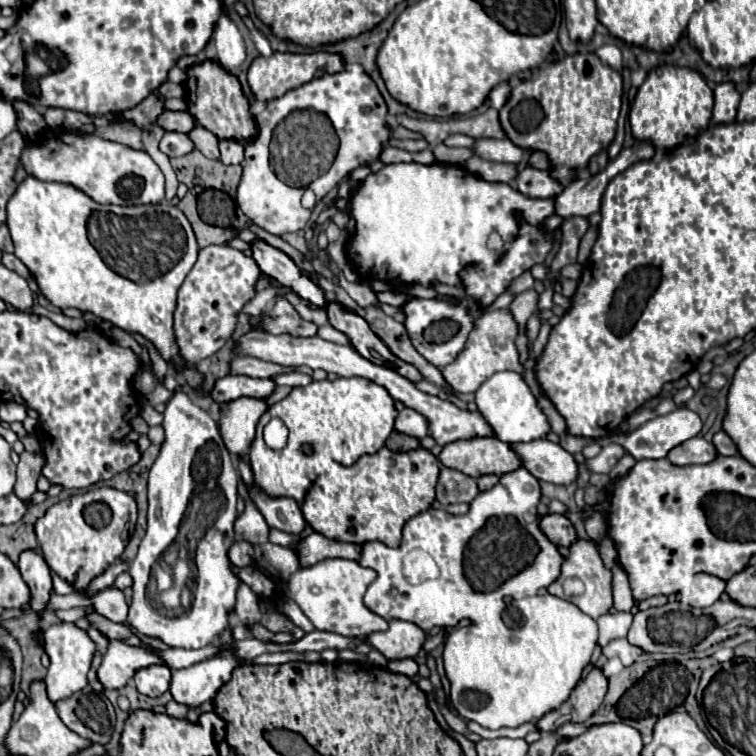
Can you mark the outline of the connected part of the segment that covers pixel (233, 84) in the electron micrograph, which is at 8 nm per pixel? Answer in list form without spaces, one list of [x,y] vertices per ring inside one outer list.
[[[210,59],[202,61],[200,65],[188,67],[186,73],[190,73],[196,79],[196,99],[188,101],[188,113],[196,119],[196,123],[212,131],[218,139],[248,141],[256,135],[256,123],[248,111],[248,101],[242,93],[238,79],[232,73],[226,73],[222,65]]]

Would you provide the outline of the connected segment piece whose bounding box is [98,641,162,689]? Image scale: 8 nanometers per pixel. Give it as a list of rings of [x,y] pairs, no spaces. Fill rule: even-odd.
[[[110,641],[104,651],[102,665],[98,667],[98,679],[106,689],[122,689],[138,669],[156,663],[162,663],[162,659],[154,653],[140,647],[130,647],[122,641]]]

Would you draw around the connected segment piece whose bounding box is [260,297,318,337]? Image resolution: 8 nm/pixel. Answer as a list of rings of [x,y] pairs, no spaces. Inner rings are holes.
[[[278,297],[272,313],[264,313],[264,323],[262,327],[268,333],[290,333],[290,335],[300,335],[300,337],[312,337],[316,335],[318,327],[310,321],[304,321],[296,309],[286,301],[284,297]]]

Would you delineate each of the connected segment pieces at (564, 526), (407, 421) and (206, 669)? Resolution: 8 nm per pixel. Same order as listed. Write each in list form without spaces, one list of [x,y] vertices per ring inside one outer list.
[[[544,515],[540,517],[540,529],[556,547],[568,547],[576,541],[576,531],[564,515]]]
[[[404,407],[396,417],[396,431],[410,435],[410,437],[416,437],[416,439],[422,439],[428,435],[428,425],[430,423],[426,421],[426,417],[422,417],[414,409]]]
[[[224,651],[198,665],[172,671],[170,693],[174,701],[196,709],[202,703],[214,699],[218,689],[230,679],[232,669],[238,665],[240,661],[234,657],[234,653]]]

